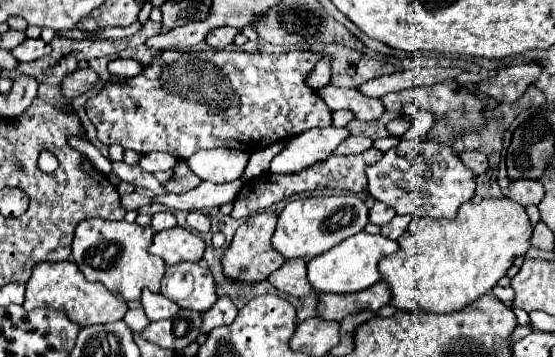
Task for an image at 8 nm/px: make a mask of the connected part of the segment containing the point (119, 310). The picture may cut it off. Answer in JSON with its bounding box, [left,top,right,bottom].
[26,262,128,326]

